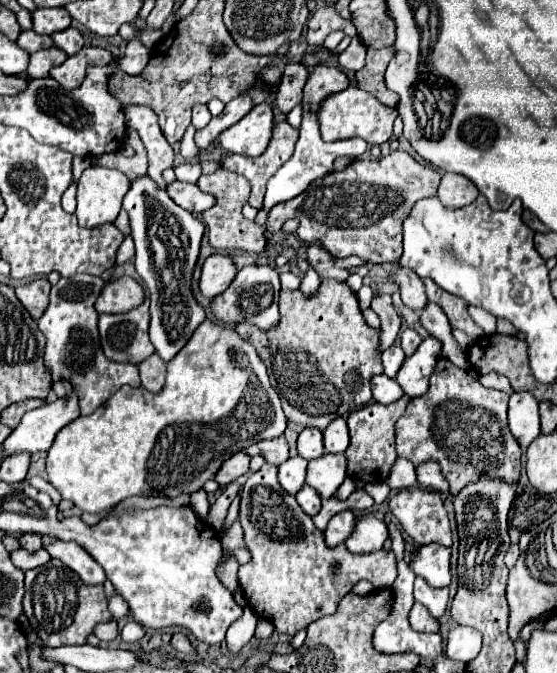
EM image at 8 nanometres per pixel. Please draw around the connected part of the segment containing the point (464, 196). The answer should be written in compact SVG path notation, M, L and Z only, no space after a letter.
M444 173L438 189L438 199L446 207L464 207L478 197L478 187L464 175Z

